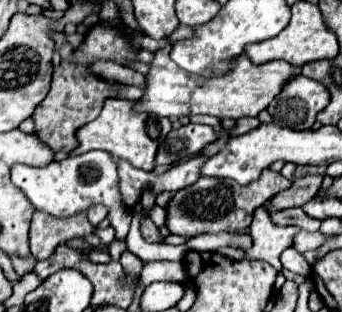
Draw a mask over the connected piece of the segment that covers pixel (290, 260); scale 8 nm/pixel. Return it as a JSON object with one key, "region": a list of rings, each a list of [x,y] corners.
{"region":[[[293,247],[283,251],[280,256],[283,268],[298,273],[303,276],[309,276],[312,272],[312,266],[308,264],[303,255],[297,252]]]}

